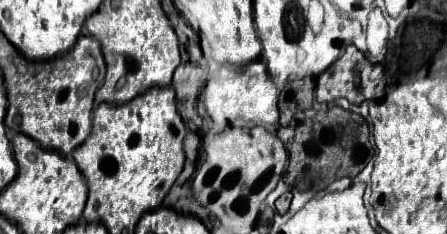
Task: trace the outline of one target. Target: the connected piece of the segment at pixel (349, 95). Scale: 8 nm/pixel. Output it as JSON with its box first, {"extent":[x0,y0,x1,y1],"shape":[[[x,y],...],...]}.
{"extent":[315,43,385,103],"shape":[[[349,43],[341,53],[341,57],[329,69],[325,69],[321,77],[317,77],[315,93],[317,93],[317,101],[323,101],[323,103],[331,103],[337,97],[345,97],[351,103],[381,99],[385,95],[385,71],[379,63],[369,63],[365,53],[359,51],[353,43]]]}

